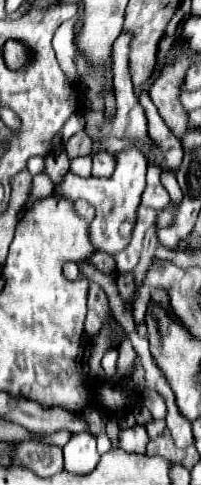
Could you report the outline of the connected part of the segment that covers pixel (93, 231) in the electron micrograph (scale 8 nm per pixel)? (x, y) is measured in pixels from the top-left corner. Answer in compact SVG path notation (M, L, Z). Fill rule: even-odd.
M123 150L123 152L117 152L115 158L117 158L117 166L115 166L113 176L81 178L73 174L69 168L69 172L64 175L56 188L68 198L84 197L89 200L89 204L93 204L95 218L89 224L89 238L93 240L93 246L97 250L107 252L109 256L119 254L131 242L131 232L135 226L135 212L141 202L141 194L145 190L145 172L147 172L147 160L139 150Z

